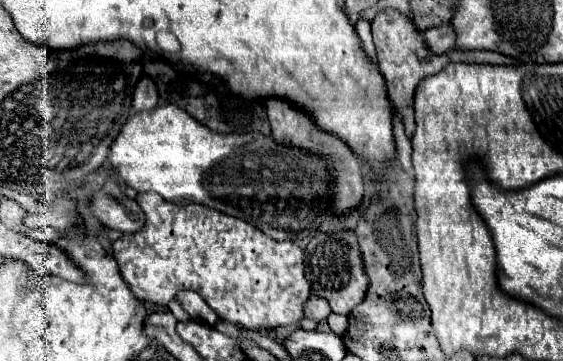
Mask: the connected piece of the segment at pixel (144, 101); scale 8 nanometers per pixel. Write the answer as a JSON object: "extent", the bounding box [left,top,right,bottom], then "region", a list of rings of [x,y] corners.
{"extent":[133,76,159,112],"region":[[[143,76],[133,94],[133,108],[137,112],[153,110],[157,106],[157,102],[159,102],[159,92],[157,92],[155,82],[149,76]]]}

